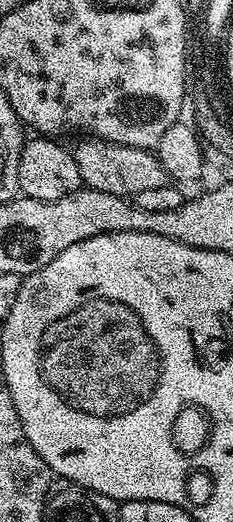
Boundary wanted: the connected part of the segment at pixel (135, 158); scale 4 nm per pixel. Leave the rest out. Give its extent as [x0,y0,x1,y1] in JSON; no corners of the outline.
[71,135,171,199]

